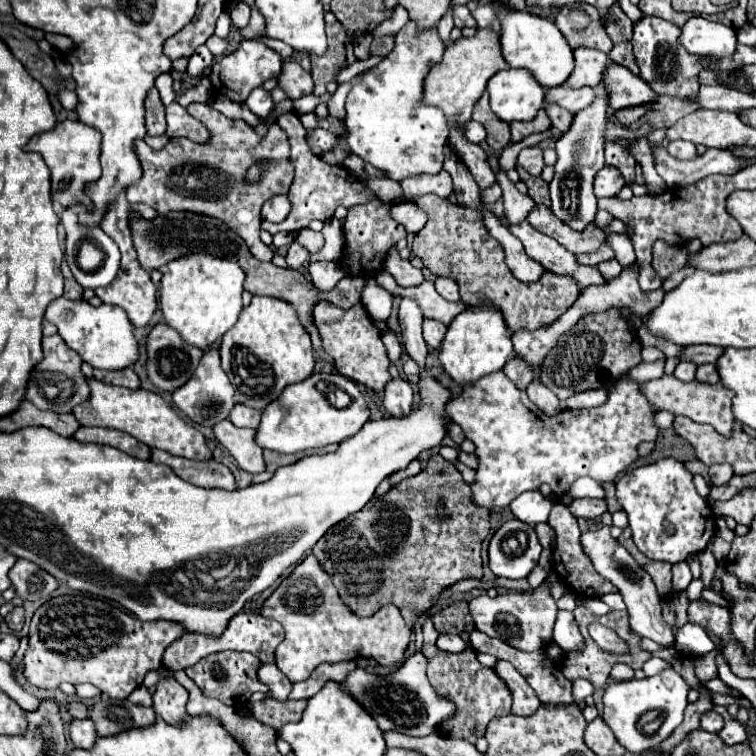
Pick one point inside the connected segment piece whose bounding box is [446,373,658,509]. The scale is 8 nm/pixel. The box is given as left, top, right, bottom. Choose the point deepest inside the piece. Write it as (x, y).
(519, 448)

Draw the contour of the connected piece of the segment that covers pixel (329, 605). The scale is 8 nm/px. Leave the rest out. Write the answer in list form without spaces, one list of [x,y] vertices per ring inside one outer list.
[[[308,555],[288,577],[284,577],[278,589],[264,601],[260,615],[276,619],[284,627],[286,637],[276,647],[276,665],[292,683],[306,681],[320,663],[372,657],[380,665],[392,667],[404,661],[404,653],[412,635],[400,615],[400,609],[394,605],[384,605],[372,617],[354,615],[340,601],[332,579],[328,573],[324,573],[314,555]]]

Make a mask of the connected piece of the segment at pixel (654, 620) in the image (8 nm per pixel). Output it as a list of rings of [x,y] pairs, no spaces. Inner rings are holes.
[[[602,525],[598,529],[588,529],[580,535],[580,543],[584,547],[584,553],[590,557],[594,569],[606,577],[608,581],[612,581],[616,585],[616,589],[622,593],[628,615],[630,615],[630,625],[636,633],[640,633],[642,637],[650,637],[654,641],[658,641],[660,645],[670,645],[674,643],[674,633],[668,627],[668,623],[662,619],[660,613],[660,597],[658,591],[654,587],[652,577],[644,571],[644,567],[640,567],[634,557],[620,545],[618,539],[614,539],[610,535],[610,527]]]

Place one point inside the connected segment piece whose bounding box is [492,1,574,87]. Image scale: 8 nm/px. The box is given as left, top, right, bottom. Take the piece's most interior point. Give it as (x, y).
(530, 41)

